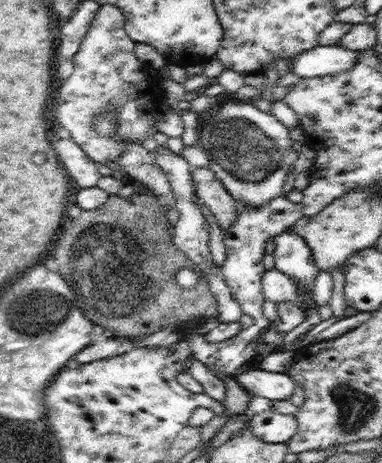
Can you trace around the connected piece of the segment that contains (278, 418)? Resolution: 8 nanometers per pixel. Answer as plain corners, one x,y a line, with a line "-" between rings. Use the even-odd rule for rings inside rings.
266,410
250,420
252,434
264,444
286,444
296,434
296,416

